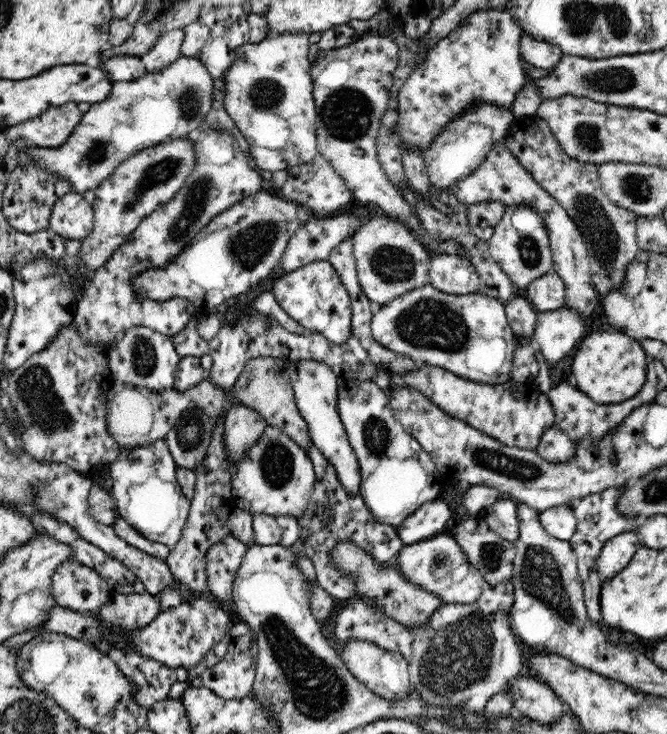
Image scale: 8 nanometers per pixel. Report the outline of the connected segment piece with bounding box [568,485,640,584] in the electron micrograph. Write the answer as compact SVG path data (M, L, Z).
M626 486L607 488L598 494L589 494L572 506L577 518L577 529L568 542L576 555L578 579L582 584L588 580L590 573L596 570L597 558L604 544L622 532L634 531L640 521L636 517L622 517L616 511L616 498L622 494Z

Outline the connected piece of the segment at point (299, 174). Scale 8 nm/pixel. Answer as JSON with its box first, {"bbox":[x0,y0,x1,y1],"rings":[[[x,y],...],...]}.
{"bbox":[280,153,353,217],"rings":[[[320,153],[316,155],[314,160],[291,167],[287,171],[288,178],[280,186],[284,198],[309,206],[312,214],[315,216],[326,217],[335,215],[337,212],[340,212],[340,208],[344,208],[346,204],[349,204],[350,198],[353,196],[345,180],[335,173],[333,166]]]}

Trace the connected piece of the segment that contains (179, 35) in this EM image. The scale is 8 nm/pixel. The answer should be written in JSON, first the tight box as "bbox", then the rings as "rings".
{"bbox":[140,29,184,74],"rings":[[[174,29],[160,35],[157,43],[140,57],[144,63],[146,74],[160,74],[161,70],[168,68],[177,58],[180,58],[180,46],[184,40],[184,31]]]}

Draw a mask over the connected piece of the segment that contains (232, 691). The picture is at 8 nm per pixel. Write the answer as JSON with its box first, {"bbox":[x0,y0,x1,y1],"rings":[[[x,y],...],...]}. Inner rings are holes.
{"bbox":[201,623,257,700],"rings":[[[236,623],[228,632],[225,657],[201,674],[202,686],[226,700],[248,696],[254,682],[254,674],[256,674],[257,649],[257,640],[253,630],[246,623]]]}

